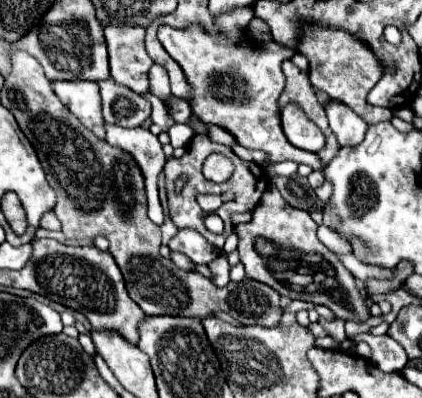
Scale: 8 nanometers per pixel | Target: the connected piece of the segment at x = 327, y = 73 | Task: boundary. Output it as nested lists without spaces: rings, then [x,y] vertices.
[[[310,24],[304,28],[304,36],[302,36],[302,42],[298,44],[298,50],[310,62],[308,74],[310,74],[312,86],[324,90],[330,98],[348,104],[368,124],[378,124],[392,118],[392,110],[376,108],[366,102],[368,92],[376,86],[376,82],[382,76],[382,66],[364,42],[360,42],[358,38],[342,30],[334,30],[322,24]]]

